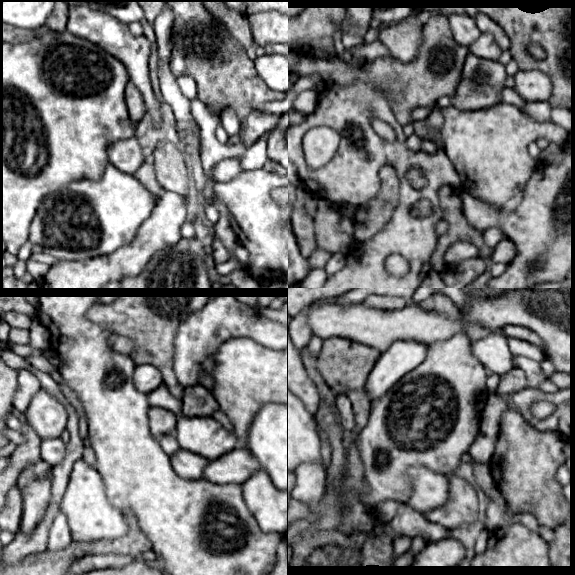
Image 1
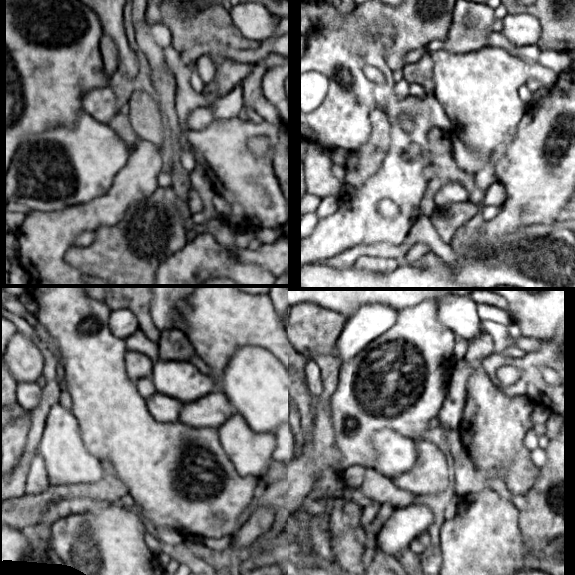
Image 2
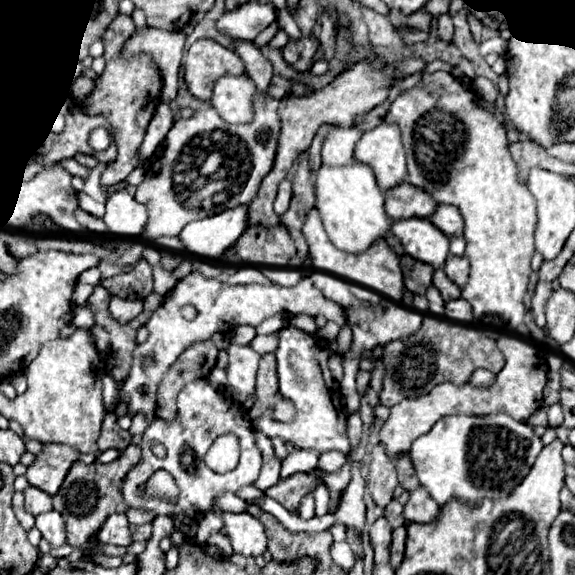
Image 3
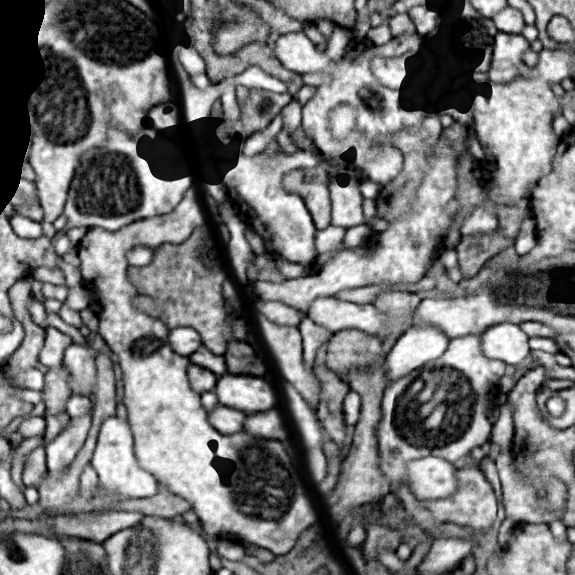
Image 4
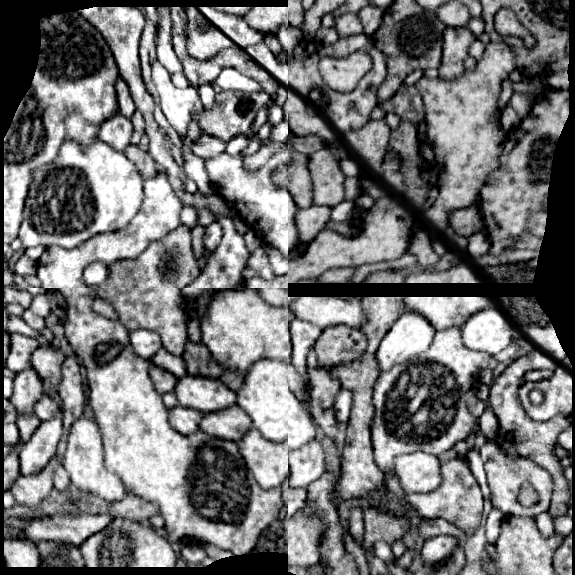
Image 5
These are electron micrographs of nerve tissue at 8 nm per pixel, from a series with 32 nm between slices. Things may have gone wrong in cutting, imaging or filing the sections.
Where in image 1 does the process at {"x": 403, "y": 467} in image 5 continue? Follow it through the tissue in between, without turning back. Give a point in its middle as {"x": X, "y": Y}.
{"x": 431, "y": 491}

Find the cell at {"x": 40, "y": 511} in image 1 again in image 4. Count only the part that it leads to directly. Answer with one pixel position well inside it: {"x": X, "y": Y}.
{"x": 61, "y": 451}

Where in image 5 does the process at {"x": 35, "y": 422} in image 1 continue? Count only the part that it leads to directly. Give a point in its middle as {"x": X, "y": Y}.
{"x": 47, "y": 363}

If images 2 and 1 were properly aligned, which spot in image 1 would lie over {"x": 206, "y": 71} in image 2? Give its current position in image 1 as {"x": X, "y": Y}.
{"x": 231, "y": 122}

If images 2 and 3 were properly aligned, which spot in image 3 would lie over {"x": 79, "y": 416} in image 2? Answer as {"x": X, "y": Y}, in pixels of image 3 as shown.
{"x": 530, "y": 238}

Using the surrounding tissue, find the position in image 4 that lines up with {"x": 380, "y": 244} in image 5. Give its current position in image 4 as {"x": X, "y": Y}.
{"x": 396, "y": 268}

